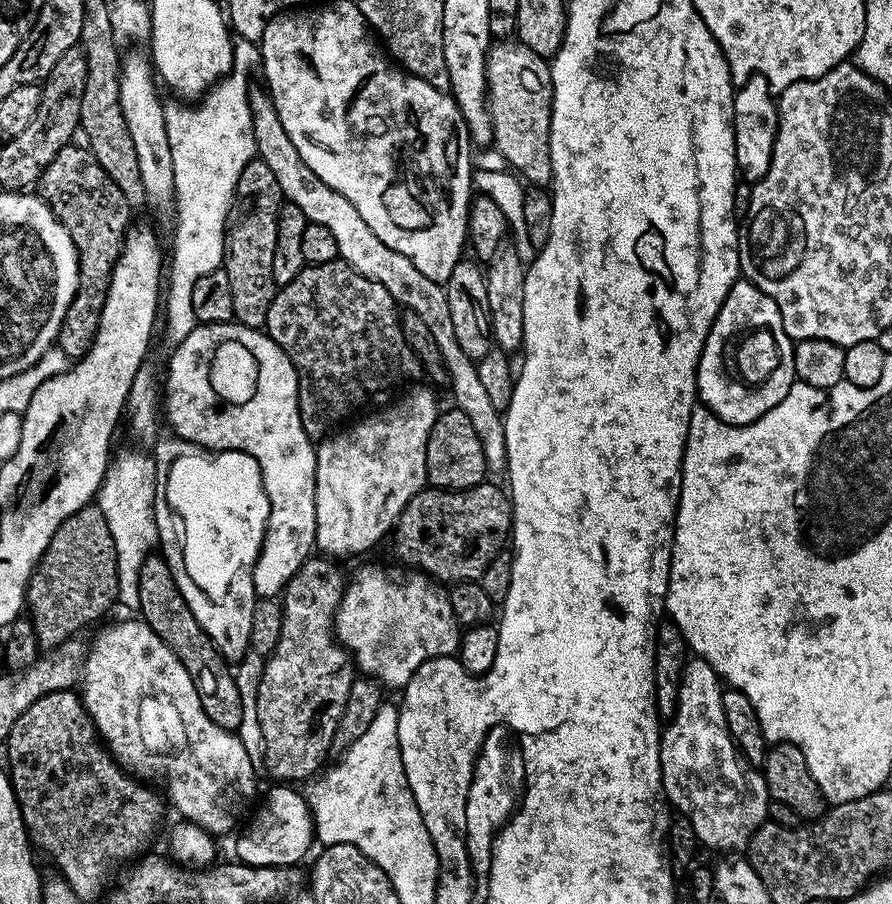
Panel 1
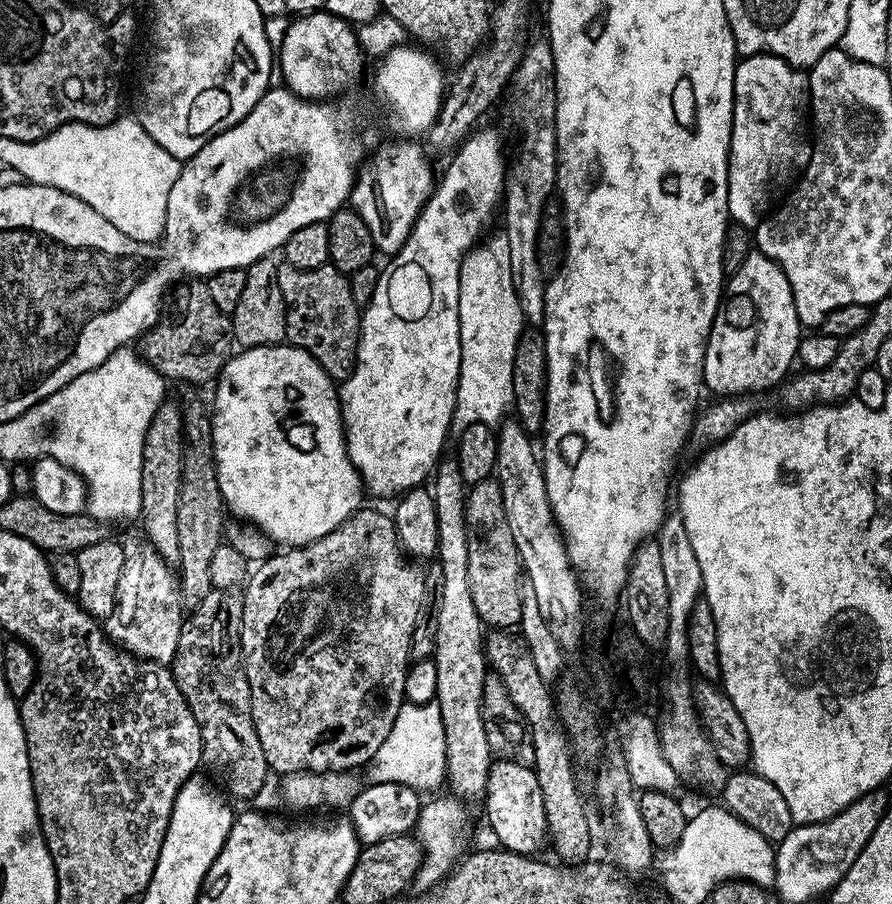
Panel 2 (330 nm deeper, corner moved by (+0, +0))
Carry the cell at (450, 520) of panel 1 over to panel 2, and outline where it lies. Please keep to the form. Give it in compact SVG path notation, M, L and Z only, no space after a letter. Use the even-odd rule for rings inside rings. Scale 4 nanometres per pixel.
M364 506L359 512L346 518L346 522L339 524L329 536L323 536L309 544L277 551L267 560L261 560L255 565L242 592L244 605L240 619L240 650L244 658L244 673L250 686L252 721L256 727L258 742L262 742L266 762L273 773L346 772L356 770L359 764L367 765L376 757L378 746L386 742L390 726L394 726L394 718L400 705L406 700L404 683L410 667L410 638L414 634L414 622L418 622L420 607L424 605L426 572L416 564L419 563L409 559L400 546L395 519L389 513L387 516L384 512L375 512L374 509Z

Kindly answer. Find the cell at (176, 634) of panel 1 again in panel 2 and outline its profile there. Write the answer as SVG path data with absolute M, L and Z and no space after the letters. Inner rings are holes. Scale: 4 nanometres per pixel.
M165 402L160 405L150 422L150 430L146 430L146 442L142 446L142 506L139 519L144 520L144 532L147 543L158 550L158 554L170 566L180 563L178 554L178 494L182 482L182 458L184 457L184 423L180 413L180 405L176 402Z

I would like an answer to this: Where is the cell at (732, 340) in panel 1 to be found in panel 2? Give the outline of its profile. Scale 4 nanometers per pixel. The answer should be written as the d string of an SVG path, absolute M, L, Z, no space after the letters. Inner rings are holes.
M754 250L733 276L727 277L722 296L720 309L716 312L704 346L703 387L716 392L712 394L720 398L764 392L772 387L775 389L789 375L788 367L792 360L794 364L797 359L802 339L802 325L794 310L794 294L790 290L790 282L786 282L786 274L782 274L770 258Z

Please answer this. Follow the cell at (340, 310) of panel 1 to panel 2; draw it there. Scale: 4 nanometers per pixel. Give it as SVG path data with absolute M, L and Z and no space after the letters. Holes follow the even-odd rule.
M287 262L278 267L278 286L282 286L282 298L286 306L286 340L293 348L306 350L326 370L328 377L334 382L342 382L356 365L356 351L360 341L361 305L354 302L350 294L350 282L345 273L332 267L331 263L323 264L314 270L298 270Z

